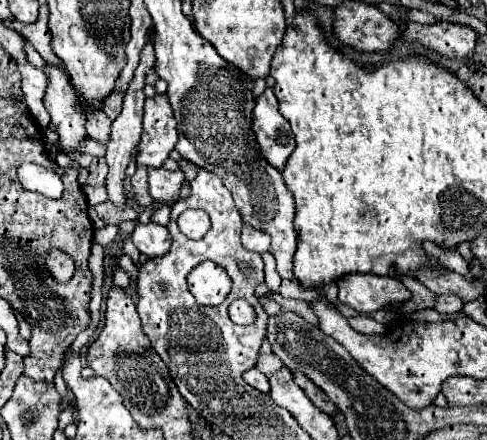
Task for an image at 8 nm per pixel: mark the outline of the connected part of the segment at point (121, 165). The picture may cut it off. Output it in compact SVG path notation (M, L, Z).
M153 27L149 29L147 33L147 43L143 45L141 49L141 61L135 69L135 75L133 75L133 81L129 83L127 87L127 93L125 93L125 99L123 99L123 109L119 113L119 117L113 121L111 125L111 141L107 145L107 153L105 153L105 159L107 159L107 165L109 165L109 175L107 175L107 191L109 191L109 201L123 207L127 203L127 195L125 195L125 169L129 165L129 157L131 157L131 149L139 145L139 139L141 139L141 133L143 133L143 101L145 101L145 93L143 93L143 87L145 87L145 75L149 69L155 67L155 51L153 51L153 41L151 41L151 35L153 35Z

